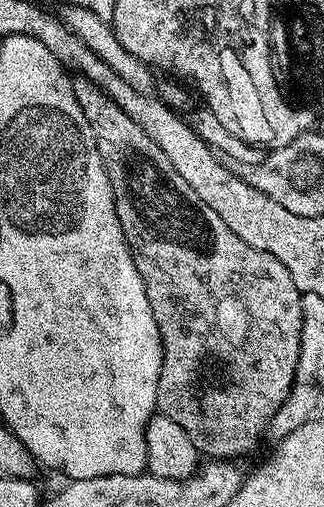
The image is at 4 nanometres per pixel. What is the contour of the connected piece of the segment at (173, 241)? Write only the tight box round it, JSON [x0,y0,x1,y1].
[72,76,302,460]

